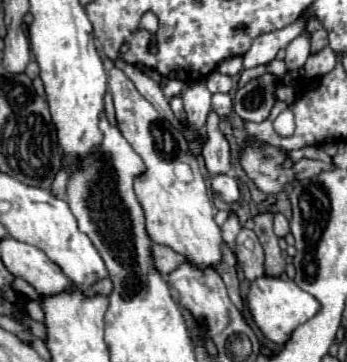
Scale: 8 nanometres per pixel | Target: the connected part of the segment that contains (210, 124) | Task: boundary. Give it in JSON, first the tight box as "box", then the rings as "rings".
{"box":[202,112,232,176],"rings":[[[210,112],[206,128],[204,128],[204,148],[202,156],[206,160],[206,168],[212,176],[216,174],[226,174],[232,168],[232,158],[230,158],[230,144],[224,138],[224,134],[218,128],[220,118]]]}

